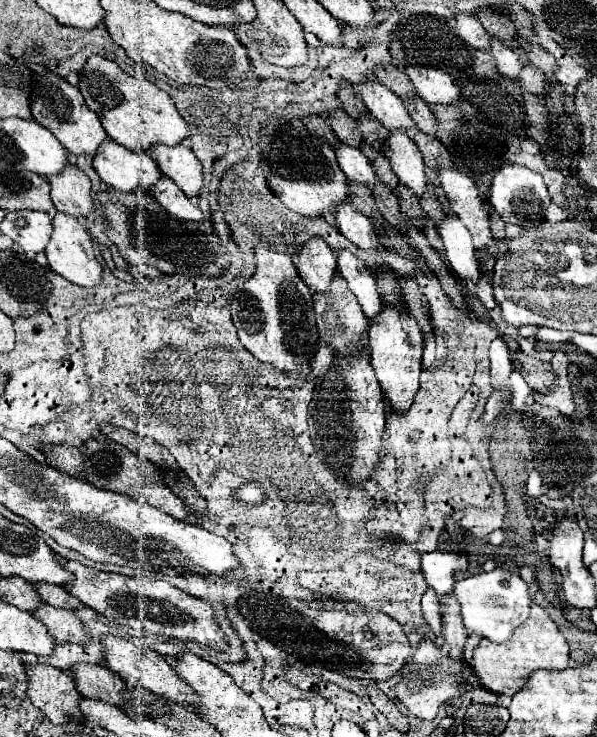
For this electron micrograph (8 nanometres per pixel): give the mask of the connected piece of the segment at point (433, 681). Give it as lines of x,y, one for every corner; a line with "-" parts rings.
421,641
419,647
409,657
409,663
399,671
401,681
395,685
395,697
403,701
403,705
421,719
433,719
443,703
447,703
453,697
459,697
463,691
459,685
463,685
463,665
457,659
451,659
449,655
443,655
439,647
435,647
433,641

